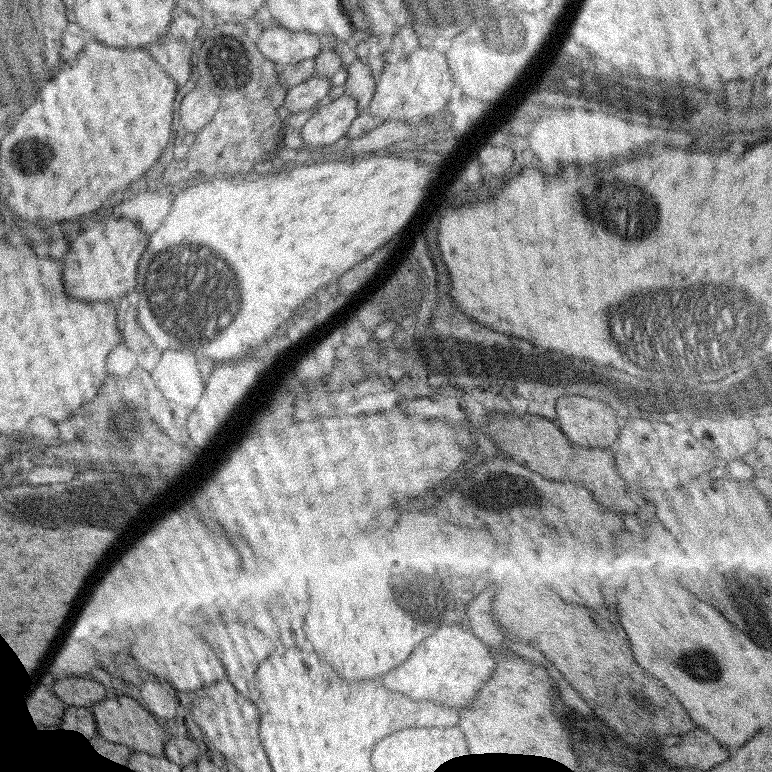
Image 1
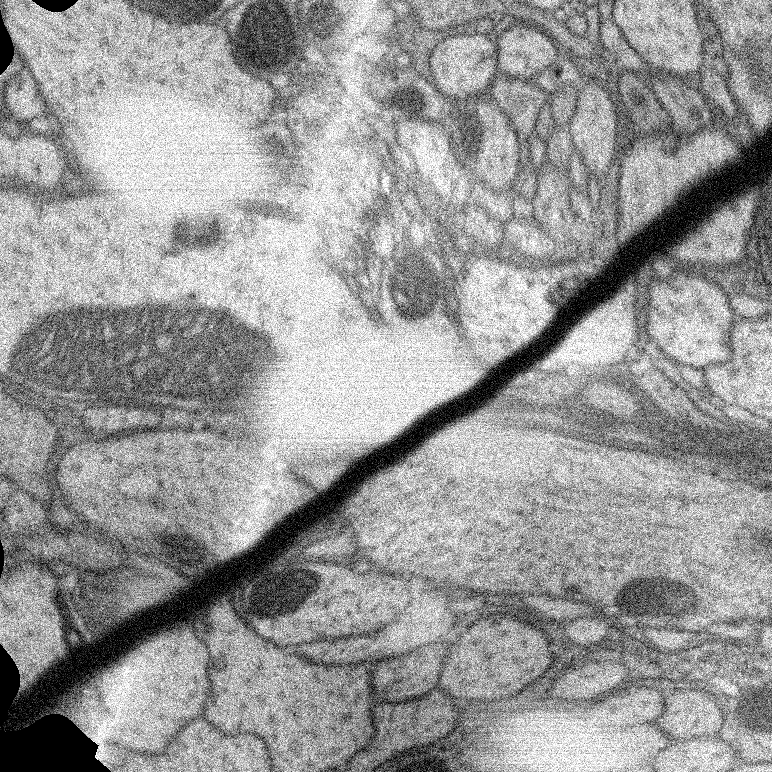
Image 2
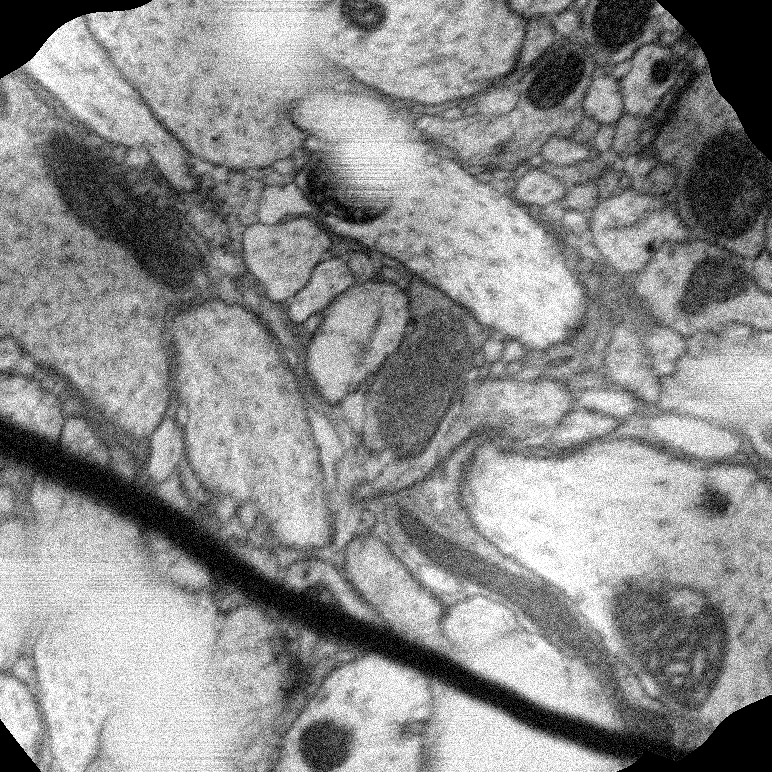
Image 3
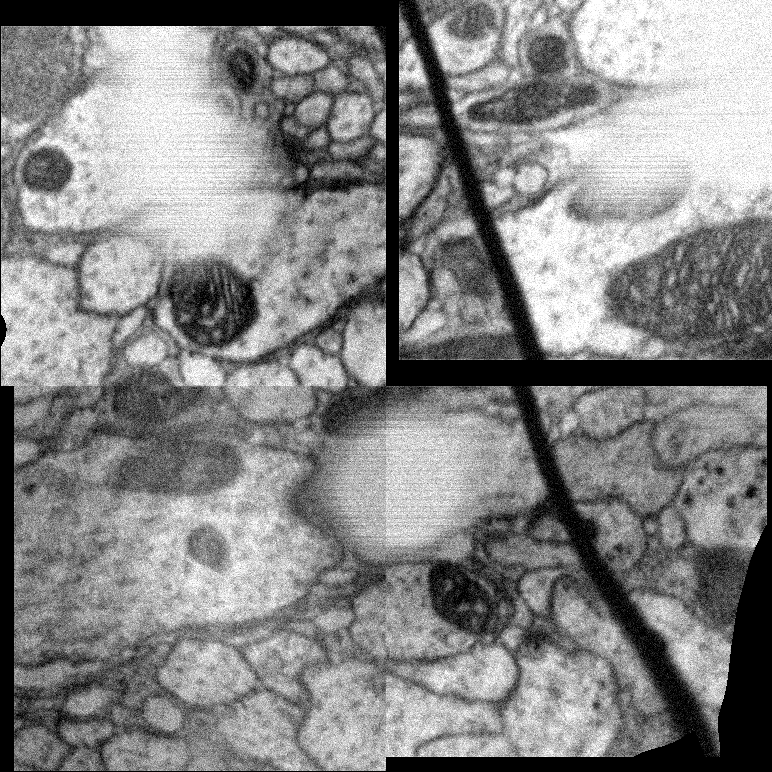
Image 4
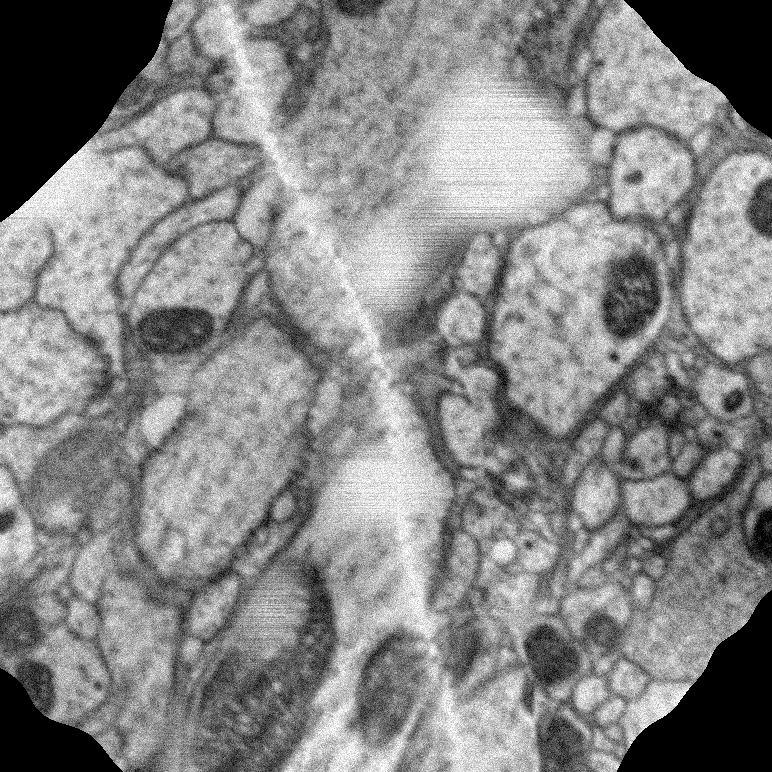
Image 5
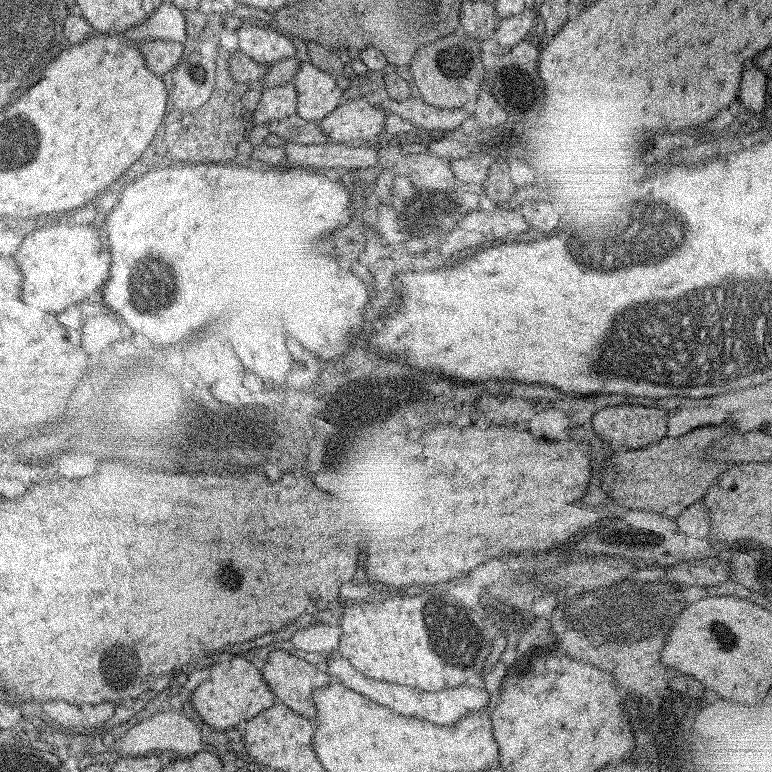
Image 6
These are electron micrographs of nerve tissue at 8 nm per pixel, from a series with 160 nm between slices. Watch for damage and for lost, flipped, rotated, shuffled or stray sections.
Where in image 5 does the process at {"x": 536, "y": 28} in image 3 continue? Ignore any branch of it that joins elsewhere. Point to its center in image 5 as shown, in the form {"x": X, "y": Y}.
{"x": 763, "y": 369}

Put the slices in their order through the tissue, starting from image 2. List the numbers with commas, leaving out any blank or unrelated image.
2, 5, 6, 4, 1, 3

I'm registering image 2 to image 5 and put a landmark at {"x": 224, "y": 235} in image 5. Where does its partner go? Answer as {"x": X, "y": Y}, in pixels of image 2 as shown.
{"x": 392, "y": 609}

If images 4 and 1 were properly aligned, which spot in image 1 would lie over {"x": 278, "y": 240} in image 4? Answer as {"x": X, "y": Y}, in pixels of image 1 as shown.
{"x": 256, "y": 228}

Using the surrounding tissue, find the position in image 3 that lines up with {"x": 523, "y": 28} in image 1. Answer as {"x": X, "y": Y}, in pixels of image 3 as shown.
{"x": 740, "y": 288}

